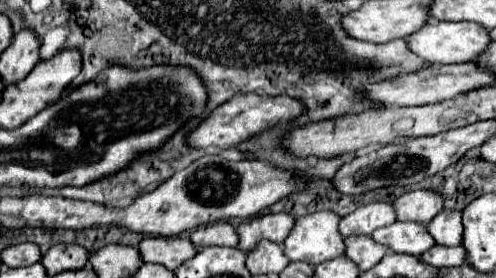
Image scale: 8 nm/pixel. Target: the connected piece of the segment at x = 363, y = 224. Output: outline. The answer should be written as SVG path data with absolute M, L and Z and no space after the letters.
M370 202L370 204L360 206L352 214L344 216L340 220L340 232L342 236L372 234L376 228L388 226L392 222L396 222L392 202Z

